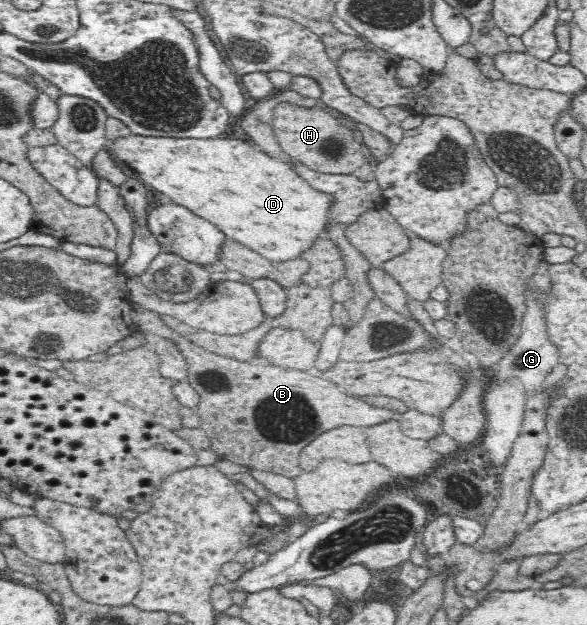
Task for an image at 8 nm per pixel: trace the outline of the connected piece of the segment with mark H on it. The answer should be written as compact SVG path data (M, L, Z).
M278 104L274 110L274 135L282 151L292 160L324 174L352 175L362 169L368 160L360 152L360 144L354 142L353 127L338 124L334 116L324 110L308 110L292 104Z

